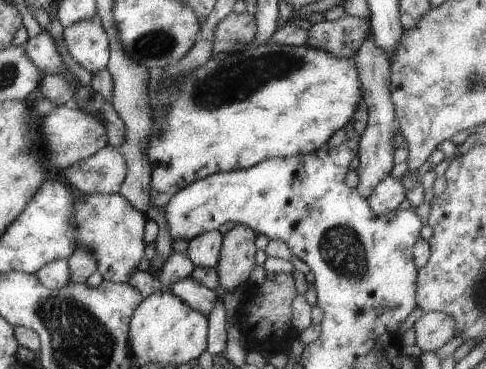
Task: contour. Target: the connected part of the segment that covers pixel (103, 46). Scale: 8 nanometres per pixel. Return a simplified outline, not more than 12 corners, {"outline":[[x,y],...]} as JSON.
{"outline":[[98,14],[63,28],[70,56],[88,72],[109,63]]}

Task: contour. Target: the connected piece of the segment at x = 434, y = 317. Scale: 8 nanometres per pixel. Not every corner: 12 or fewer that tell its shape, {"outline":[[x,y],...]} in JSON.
{"outline":[[427,311],[414,324],[415,343],[436,353],[455,338],[456,321]]}

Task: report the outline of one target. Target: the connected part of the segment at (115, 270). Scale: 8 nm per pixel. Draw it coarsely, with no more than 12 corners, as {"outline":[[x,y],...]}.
{"outline":[[120,193],[76,198],[73,237],[104,281],[128,283],[147,216]]}

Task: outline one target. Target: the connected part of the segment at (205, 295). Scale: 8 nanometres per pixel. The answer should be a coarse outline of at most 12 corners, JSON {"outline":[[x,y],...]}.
{"outline":[[191,276],[169,288],[200,314],[212,312],[220,296]]}

